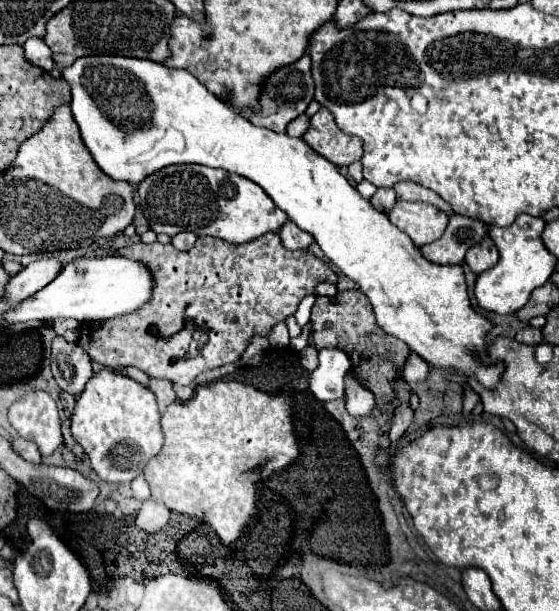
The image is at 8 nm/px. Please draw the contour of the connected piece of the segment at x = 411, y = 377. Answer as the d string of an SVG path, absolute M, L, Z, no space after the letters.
M410 353L410 359L408 359L406 371L404 371L404 379L408 385L426 383L426 379L428 379L428 365L422 359L418 359L418 355L414 355L414 353Z

